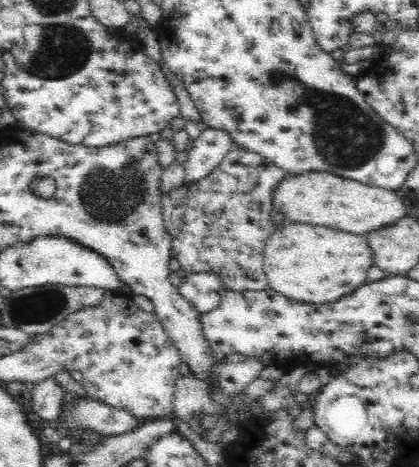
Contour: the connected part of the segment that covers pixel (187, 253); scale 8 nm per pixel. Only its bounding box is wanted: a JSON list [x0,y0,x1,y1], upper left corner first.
[162,147,288,292]

